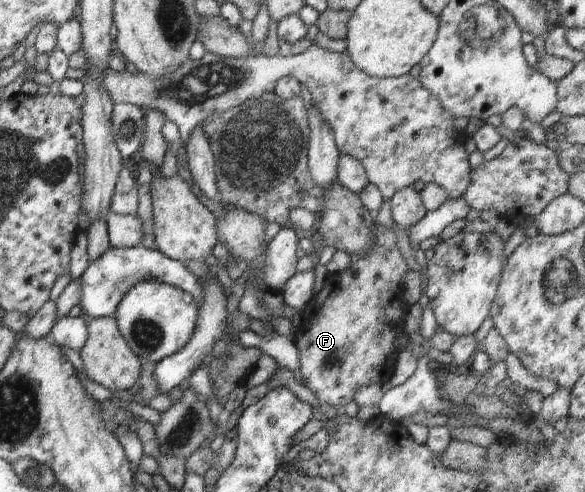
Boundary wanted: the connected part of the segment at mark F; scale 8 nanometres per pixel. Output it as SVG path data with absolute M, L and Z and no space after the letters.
M374 222L373 247L369 248L366 256L350 255L350 266L337 274L329 274L320 292L312 298L294 339L299 352L303 382L321 403L343 410L344 406L353 400L359 388L391 379L397 356L402 350L400 346L395 345L401 328L398 324L394 324L394 328L390 326L386 310L392 302L392 294L400 294L400 286L403 286L400 300L407 303L404 298L404 277L408 271L406 259L402 257L398 247L396 233L390 226L385 227Z

